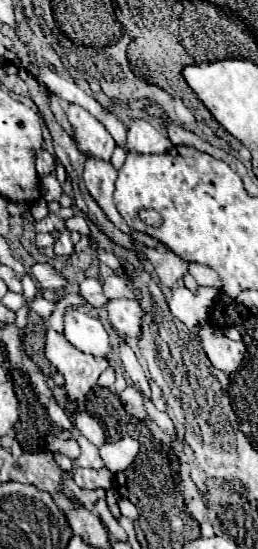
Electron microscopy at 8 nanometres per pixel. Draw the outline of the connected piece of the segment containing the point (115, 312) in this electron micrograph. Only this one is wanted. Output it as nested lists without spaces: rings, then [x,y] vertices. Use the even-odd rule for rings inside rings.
[[[110,300],[108,316],[118,334],[126,338],[140,338],[140,320],[144,312],[140,312],[140,304],[136,304],[136,300]]]

